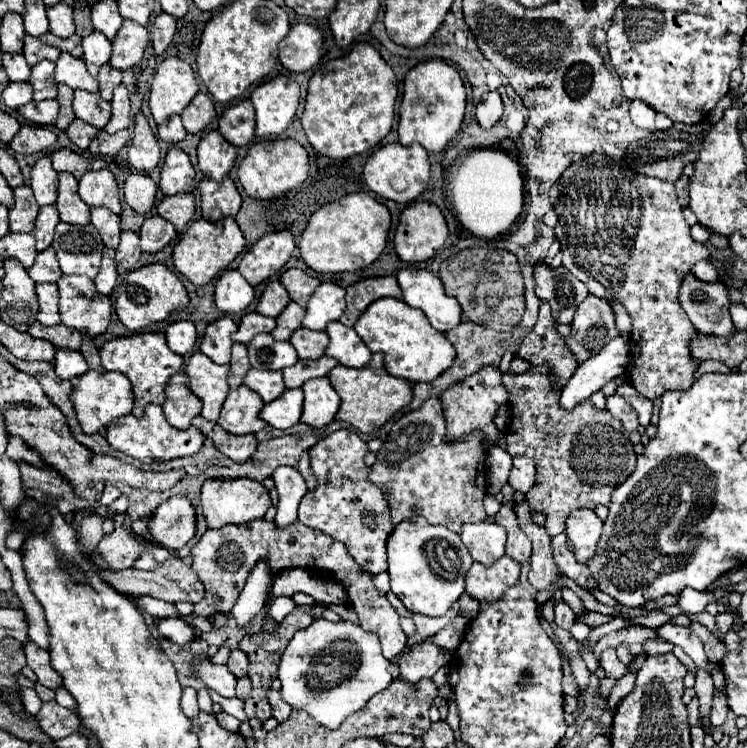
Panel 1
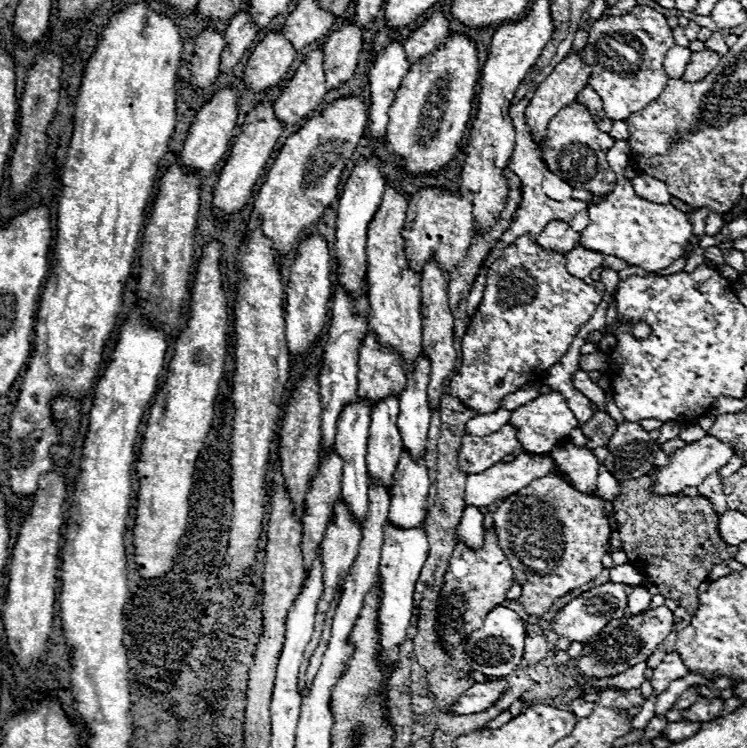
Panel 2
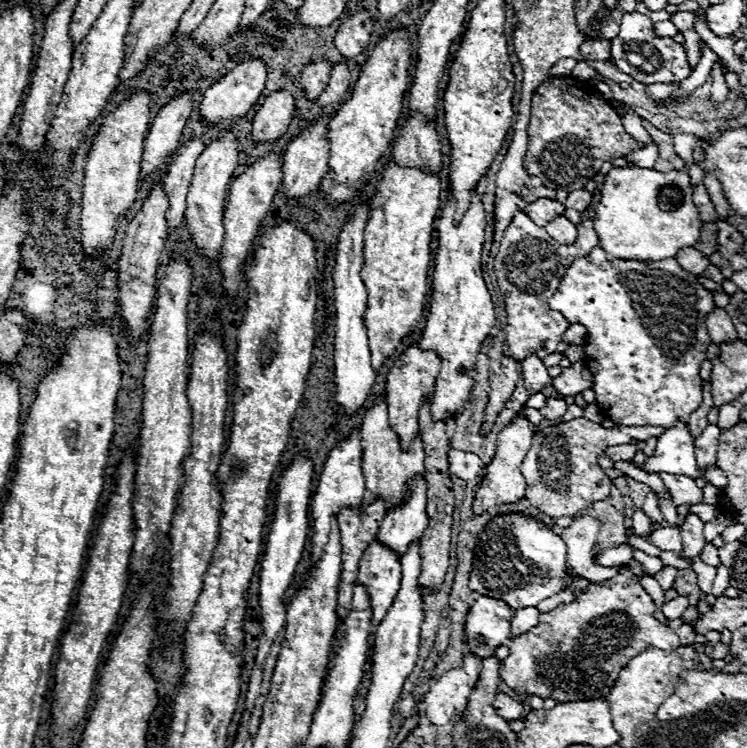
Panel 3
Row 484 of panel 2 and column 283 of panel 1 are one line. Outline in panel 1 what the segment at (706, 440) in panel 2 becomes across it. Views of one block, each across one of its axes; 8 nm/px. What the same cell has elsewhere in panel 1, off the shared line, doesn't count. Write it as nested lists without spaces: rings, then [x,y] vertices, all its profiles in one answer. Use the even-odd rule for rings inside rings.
[[[316,618],[308,628],[298,630],[282,654],[278,672],[282,682],[282,698],[292,708],[306,710],[318,724],[326,728],[338,728],[344,718],[364,708],[374,694],[382,692],[392,682],[392,664],[382,656],[378,636],[362,630],[360,624],[350,620],[328,622],[324,618]]]

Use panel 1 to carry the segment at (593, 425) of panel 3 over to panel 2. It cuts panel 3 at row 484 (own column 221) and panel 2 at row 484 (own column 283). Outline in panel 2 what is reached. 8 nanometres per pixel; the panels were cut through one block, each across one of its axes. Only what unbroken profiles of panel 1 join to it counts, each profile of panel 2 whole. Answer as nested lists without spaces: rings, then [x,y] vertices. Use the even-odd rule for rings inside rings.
[[[534,480],[520,492],[508,496],[494,514],[494,526],[498,532],[500,548],[504,550],[510,566],[514,568],[514,576],[520,576],[522,584],[522,602],[526,606],[526,612],[530,614],[530,628],[526,638],[526,652],[524,658],[528,662],[538,662],[548,656],[548,642],[540,628],[538,616],[548,610],[552,600],[558,596],[564,596],[572,588],[582,586],[584,582],[592,580],[602,572],[602,556],[608,550],[610,542],[610,524],[604,516],[604,500],[596,494],[584,494],[572,488],[566,480]]]

